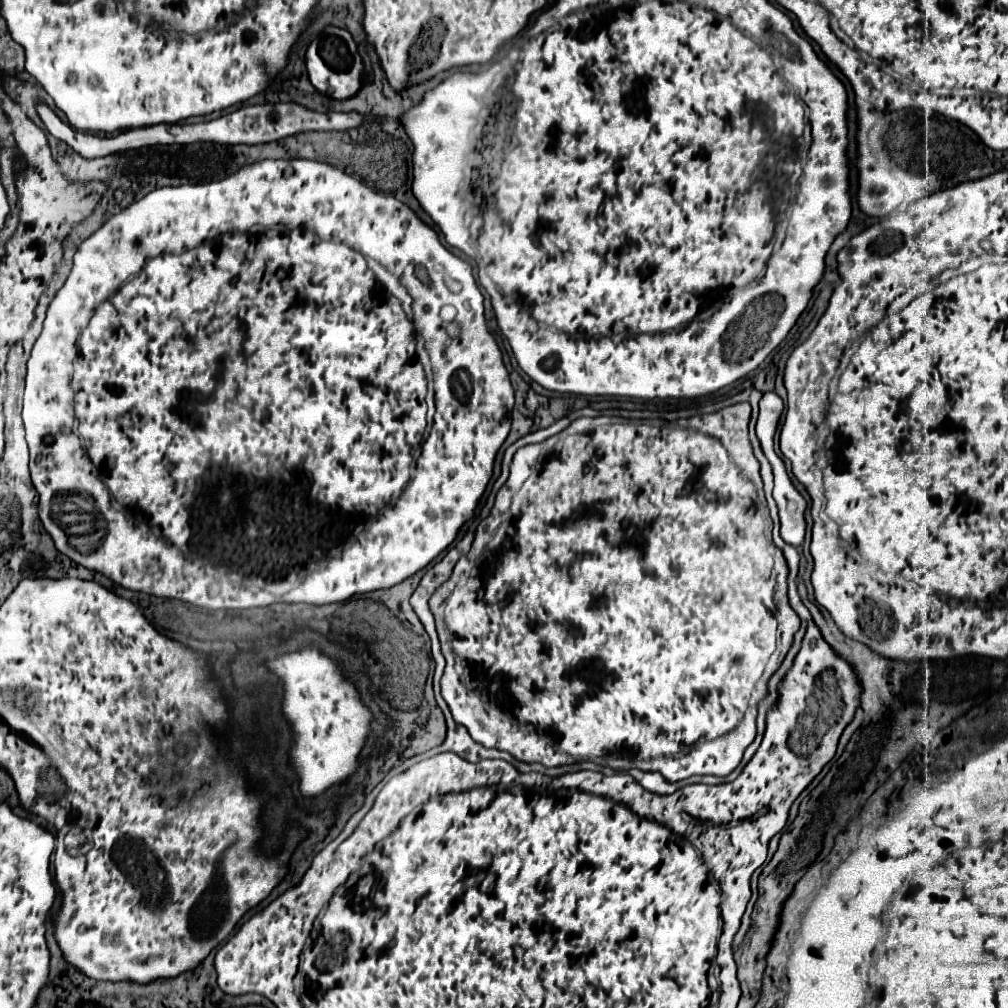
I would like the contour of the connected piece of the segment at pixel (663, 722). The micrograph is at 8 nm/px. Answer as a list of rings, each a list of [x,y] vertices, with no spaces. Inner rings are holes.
[[[740,402],[740,404],[734,404],[734,406],[722,408],[718,412],[712,412],[712,414],[680,418],[680,420],[674,420],[674,422],[666,422],[666,420],[628,420],[628,418],[620,418],[620,416],[578,418],[566,430],[562,430],[560,434],[556,434],[556,436],[552,436],[544,442],[528,444],[528,446],[518,448],[518,452],[514,454],[512,464],[510,464],[510,476],[504,482],[504,486],[498,490],[490,516],[480,522],[470,552],[464,554],[462,560],[458,560],[458,564],[452,572],[450,584],[446,580],[442,586],[438,586],[438,590],[434,590],[434,594],[430,598],[430,610],[436,616],[436,630],[438,630],[438,638],[442,642],[442,654],[446,658],[446,670],[444,670],[444,676],[442,676],[442,682],[440,682],[442,698],[446,700],[456,724],[464,726],[470,732],[472,740],[480,742],[486,748],[504,750],[504,752],[512,754],[516,760],[522,760],[522,762],[542,762],[548,768],[591,761],[602,766],[610,766],[614,770],[638,768],[638,770],[646,770],[646,772],[660,772],[666,778],[666,782],[678,782],[678,780],[690,778],[694,774],[728,776],[742,762],[744,750],[756,738],[758,703],[766,698],[768,680],[780,668],[782,660],[786,658],[788,650],[792,648],[794,634],[800,628],[800,618],[788,606],[788,598],[786,598],[784,578],[788,578],[788,570],[784,570],[780,576],[776,574],[776,558],[774,556],[776,556],[778,548],[772,544],[772,520],[770,520],[770,514],[768,514],[762,484],[754,484],[750,480],[748,470],[758,470],[760,464],[752,454],[750,442],[746,442],[746,438],[748,438],[748,420],[750,420],[750,404],[748,402]],[[722,492],[734,492],[734,502],[722,502]]]

